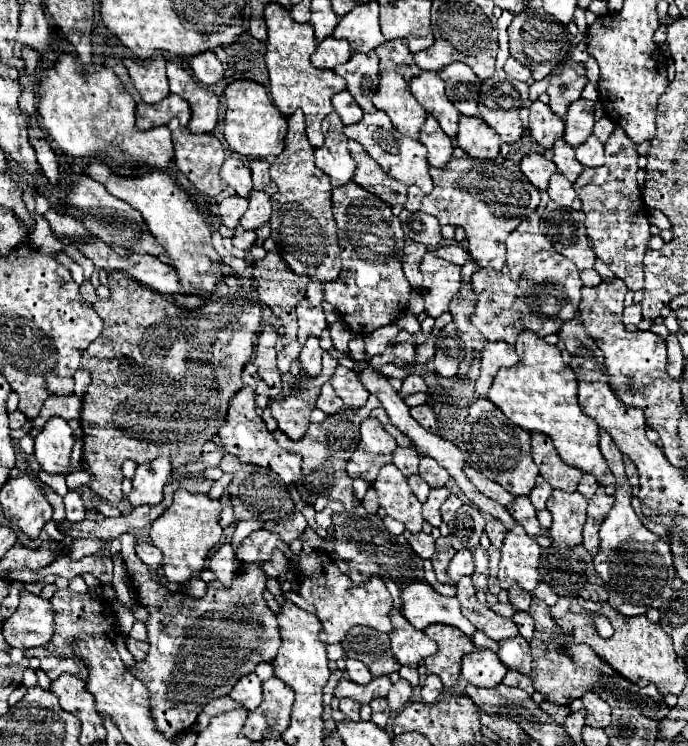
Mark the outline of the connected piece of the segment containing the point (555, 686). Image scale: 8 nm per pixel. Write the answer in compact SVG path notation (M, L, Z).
M533 596L529 614L535 620L535 636L533 636L531 644L529 644L531 646L531 656L533 656L531 680L533 680L533 688L537 692L541 692L545 696L545 700L549 700L553 704L567 706L571 700L579 698L583 692L595 692L611 708L635 708L643 716L653 718L657 722L667 718L669 708L667 708L667 704L663 700L663 694L659 694L659 690L653 684L641 688L641 686L617 676L617 672L609 664L605 664L585 644L581 644L581 646L573 644L569 636L565 636L565 634L561 634L557 630L557 624L553 622L553 618L549 614L549 606L543 600Z

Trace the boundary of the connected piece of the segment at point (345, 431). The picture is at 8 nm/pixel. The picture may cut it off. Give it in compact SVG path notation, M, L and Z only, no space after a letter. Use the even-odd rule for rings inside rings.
M370 394L365 406L361 408L347 408L337 414L327 416L321 424L309 424L305 436L301 440L289 440L281 430L277 430L277 442L281 448L285 448L291 454L299 454L303 458L303 482L305 488L311 492L311 496L327 496L329 500L337 500L343 504L345 510L353 508L353 480L347 476L345 466L353 454L353 448L357 446L359 436L359 424L370 416L372 410L381 404L375 395Z

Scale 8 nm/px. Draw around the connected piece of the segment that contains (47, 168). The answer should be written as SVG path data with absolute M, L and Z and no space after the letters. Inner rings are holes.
M31 140L31 146L37 152L37 162L39 162L43 174L51 180L51 184L57 184L59 182L59 166L57 166L57 160L55 160L55 154L53 154L49 142L47 140Z

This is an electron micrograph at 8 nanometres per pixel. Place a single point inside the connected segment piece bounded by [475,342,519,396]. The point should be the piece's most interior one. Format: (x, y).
(498, 355)

